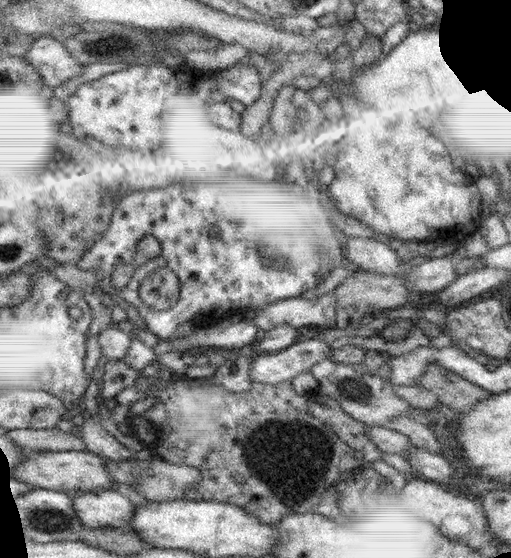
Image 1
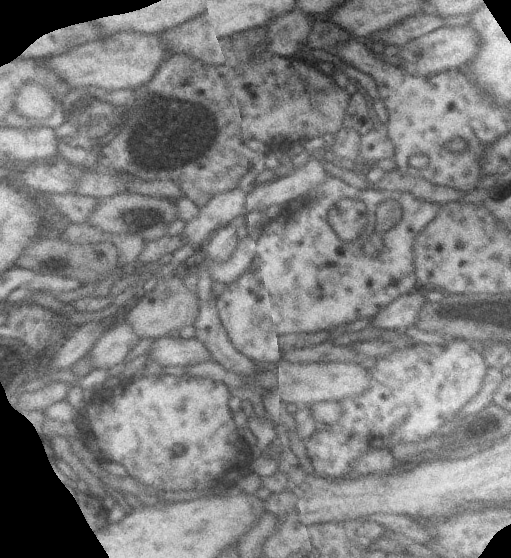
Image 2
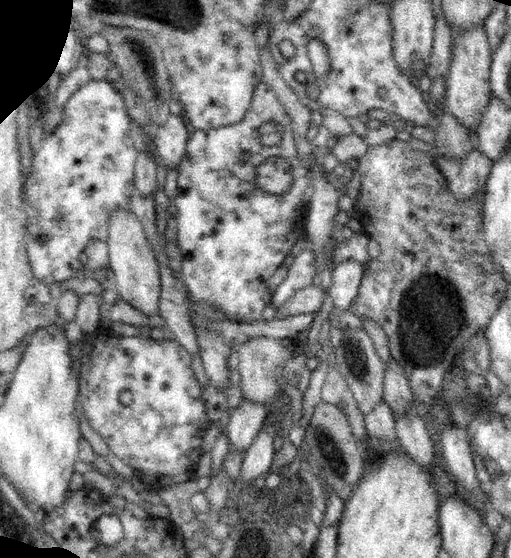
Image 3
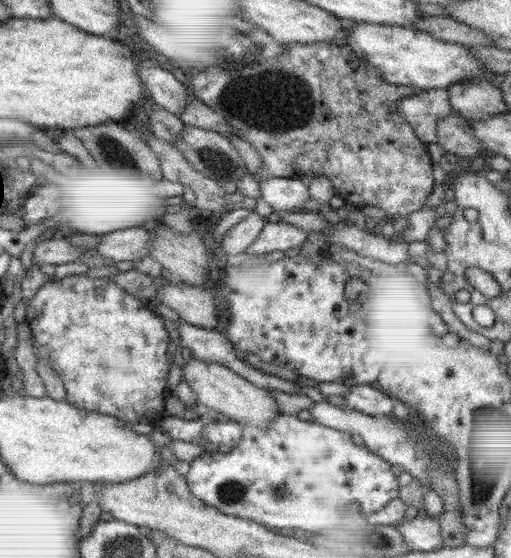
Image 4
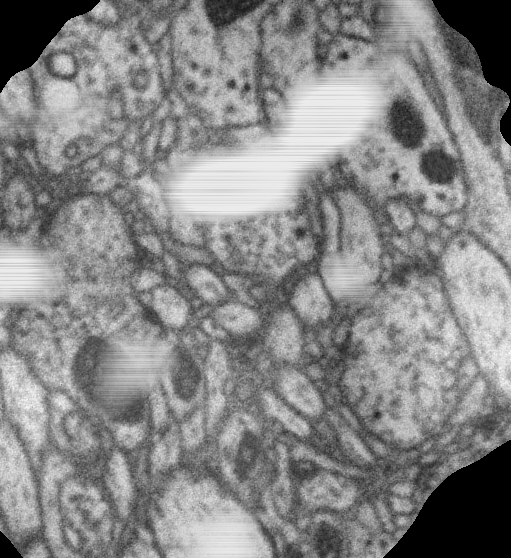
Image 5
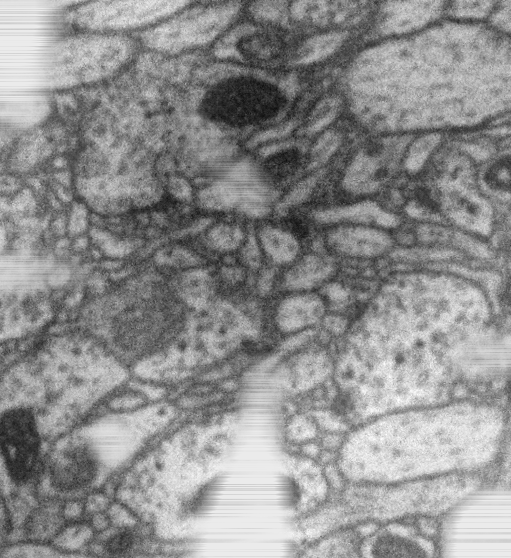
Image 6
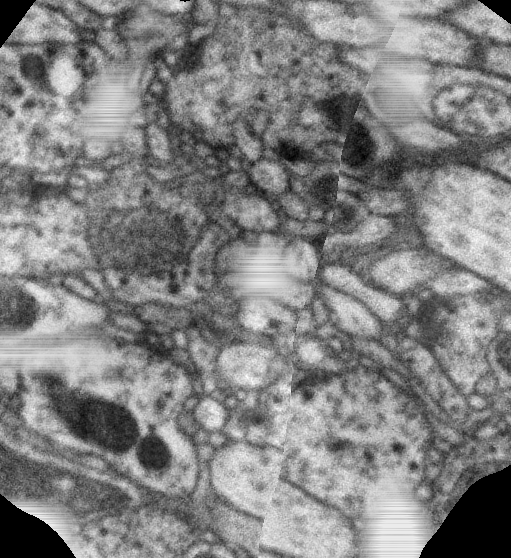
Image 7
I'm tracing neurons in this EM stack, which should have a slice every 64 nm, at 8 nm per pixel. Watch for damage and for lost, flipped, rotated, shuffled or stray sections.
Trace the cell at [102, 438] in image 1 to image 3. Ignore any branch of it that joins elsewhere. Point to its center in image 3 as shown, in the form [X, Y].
[354, 29]

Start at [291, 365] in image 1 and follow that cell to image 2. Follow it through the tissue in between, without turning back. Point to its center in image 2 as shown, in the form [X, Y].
[223, 210]

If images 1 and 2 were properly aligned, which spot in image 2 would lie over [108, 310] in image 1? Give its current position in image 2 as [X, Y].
[387, 176]

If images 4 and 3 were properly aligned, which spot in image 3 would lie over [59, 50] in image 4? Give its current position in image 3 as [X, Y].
[414, 535]

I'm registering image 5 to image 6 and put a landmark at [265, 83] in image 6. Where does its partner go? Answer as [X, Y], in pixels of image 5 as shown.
[108, 409]

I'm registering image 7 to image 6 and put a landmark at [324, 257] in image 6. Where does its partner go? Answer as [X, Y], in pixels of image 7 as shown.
[320, 315]

